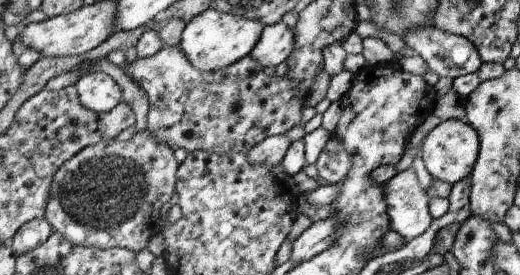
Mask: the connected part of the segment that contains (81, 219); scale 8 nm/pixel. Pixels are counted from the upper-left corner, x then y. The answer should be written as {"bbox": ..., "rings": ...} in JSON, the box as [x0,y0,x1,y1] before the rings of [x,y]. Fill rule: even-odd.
{"bbox":[44,129,177,253],"rings":[[[148,129],[137,133],[127,142],[108,140],[85,147],[80,154],[64,164],[56,172],[44,218],[53,232],[64,236],[77,246],[108,249],[126,248],[135,253],[145,250],[151,235],[159,229],[147,229],[155,217],[159,217],[161,207],[173,197],[177,159],[167,143],[157,143]]]}

